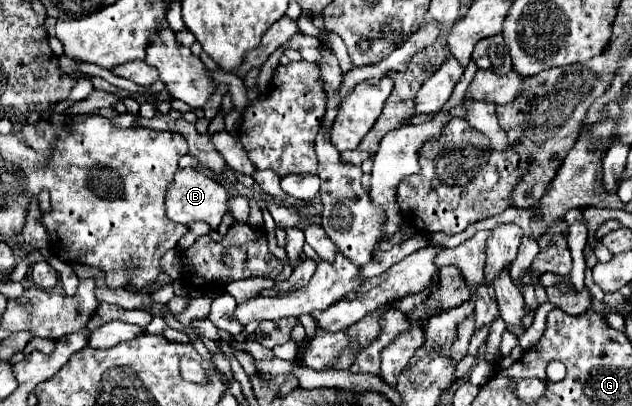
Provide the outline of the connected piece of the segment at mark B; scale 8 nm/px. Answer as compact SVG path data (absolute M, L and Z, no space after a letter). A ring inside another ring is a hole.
M179 169L173 183L165 195L165 213L175 223L191 223L191 221L207 221L211 229L217 229L223 215L227 211L227 191L217 181L203 175L199 169Z

